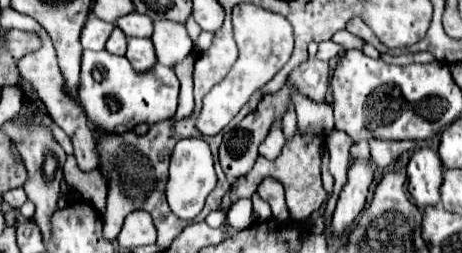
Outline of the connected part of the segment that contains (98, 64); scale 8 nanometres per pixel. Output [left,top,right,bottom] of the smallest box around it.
[78,50,180,132]

